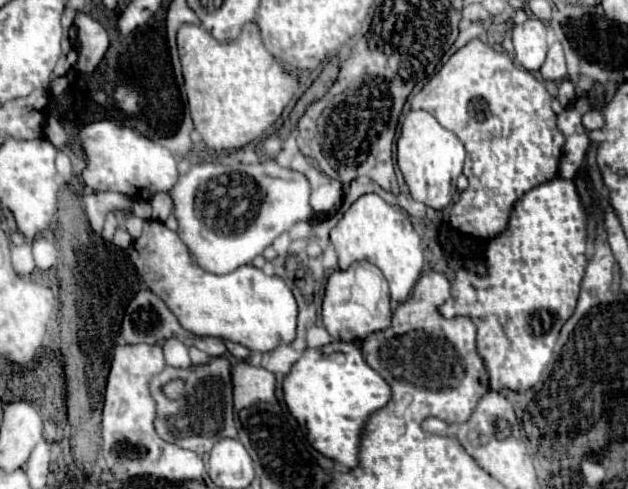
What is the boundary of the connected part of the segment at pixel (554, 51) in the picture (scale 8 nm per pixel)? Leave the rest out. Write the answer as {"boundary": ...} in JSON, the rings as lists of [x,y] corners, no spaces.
{"boundary":[[[553,41],[547,53],[547,59],[543,63],[543,67],[539,69],[543,79],[551,79],[551,81],[559,81],[567,75],[567,67],[565,67],[565,55],[563,55],[563,45],[559,41]]]}

